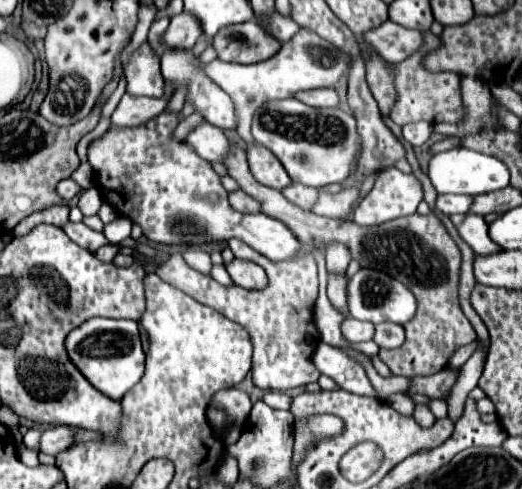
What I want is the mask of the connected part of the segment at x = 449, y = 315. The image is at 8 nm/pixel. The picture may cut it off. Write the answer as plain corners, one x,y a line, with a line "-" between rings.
231,145
229,153
221,159
227,167
229,177
239,183
247,195
259,201
261,213
285,221
291,229
295,229
297,239
305,245
327,245
329,241
341,241
351,249
351,255
361,263
361,267
381,269
387,271
391,277
399,279
407,285
417,297
417,313
415,317
403,325
405,327
405,343
399,349
381,349
379,359
391,369
393,375
405,377
425,377
441,371
447,363
447,357
477,339
475,329
471,327
469,319
463,315
457,299
457,283
459,283
459,267
461,267
461,253
447,233
445,225
433,215
407,215
393,221
387,221
377,227
359,227
357,223
343,223
327,217
319,217
311,211
299,209
291,201
283,197
281,191
269,189
257,183
247,167
245,151
239,145

